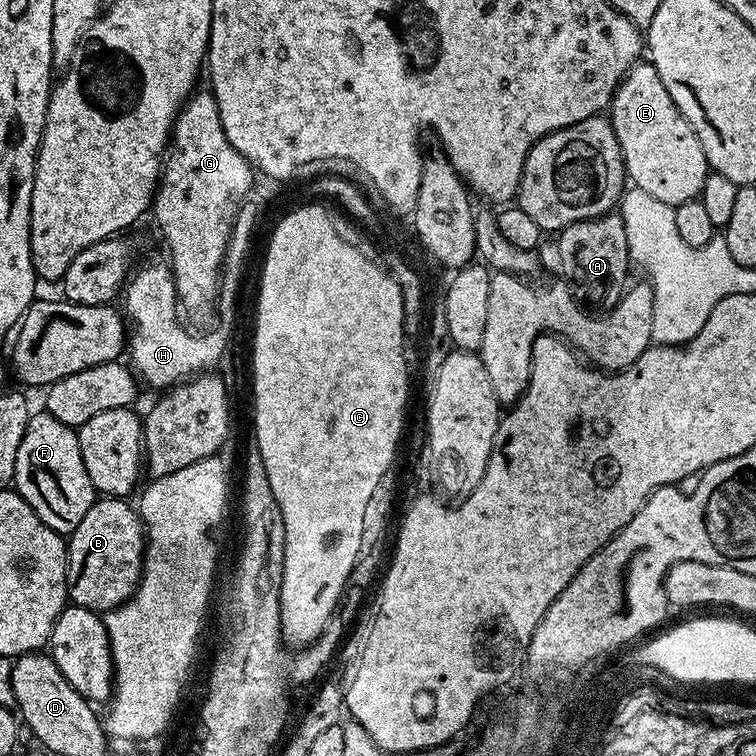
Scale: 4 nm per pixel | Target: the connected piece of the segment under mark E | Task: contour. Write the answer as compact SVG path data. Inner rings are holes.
M638 62L624 75L624 81L612 95L610 119L624 155L624 171L635 187L646 190L646 194L654 194L654 198L673 206L699 197L710 171L702 142L678 106L674 106L670 90L662 86L662 78L658 78L658 70L650 62Z

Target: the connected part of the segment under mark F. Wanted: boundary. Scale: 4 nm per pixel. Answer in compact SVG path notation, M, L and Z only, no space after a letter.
M47 410L29 415L22 446L18 446L15 491L50 526L61 534L71 534L86 518L86 510L96 503L98 493L86 474L82 450L78 446L77 429L58 422Z

